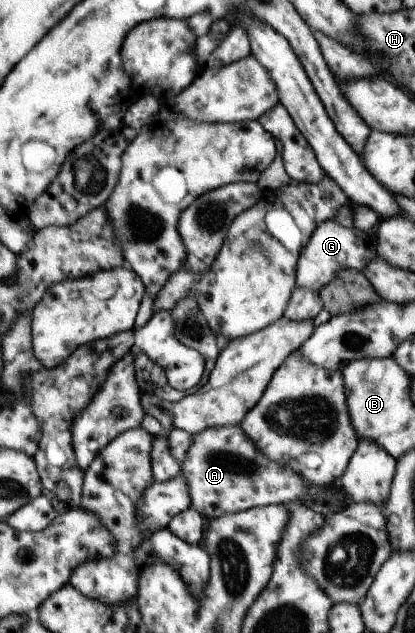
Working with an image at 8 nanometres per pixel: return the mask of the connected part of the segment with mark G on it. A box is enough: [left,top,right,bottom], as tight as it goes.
[295,220,376,290]

